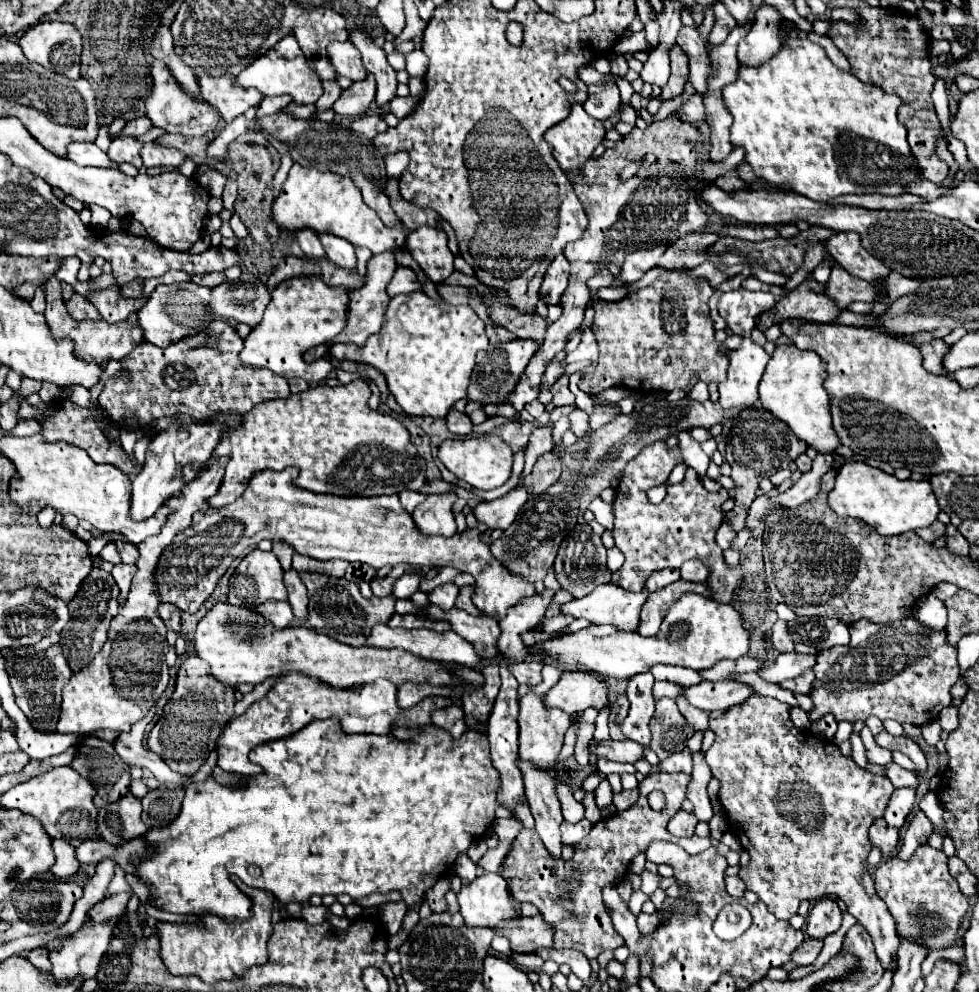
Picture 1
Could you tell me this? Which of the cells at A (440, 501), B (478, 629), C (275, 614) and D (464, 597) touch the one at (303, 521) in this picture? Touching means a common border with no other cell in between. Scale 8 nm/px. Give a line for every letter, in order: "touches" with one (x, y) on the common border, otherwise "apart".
A: touches (429, 534)
B: touches (492, 616)
C: apart
D: touches (475, 604)

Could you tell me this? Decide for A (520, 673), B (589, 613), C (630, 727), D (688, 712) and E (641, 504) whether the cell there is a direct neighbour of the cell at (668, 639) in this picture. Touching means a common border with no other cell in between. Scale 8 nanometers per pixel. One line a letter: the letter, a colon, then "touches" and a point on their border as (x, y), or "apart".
A: touches (536, 660)
B: touches (614, 626)
C: touches (638, 673)
D: apart
E: touches (720, 602)

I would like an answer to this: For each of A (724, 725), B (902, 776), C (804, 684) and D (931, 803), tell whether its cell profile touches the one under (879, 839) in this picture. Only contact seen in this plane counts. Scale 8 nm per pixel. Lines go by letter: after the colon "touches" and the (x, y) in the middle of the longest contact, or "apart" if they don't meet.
A: touches (868, 830)
B: apart
C: apart
D: apart

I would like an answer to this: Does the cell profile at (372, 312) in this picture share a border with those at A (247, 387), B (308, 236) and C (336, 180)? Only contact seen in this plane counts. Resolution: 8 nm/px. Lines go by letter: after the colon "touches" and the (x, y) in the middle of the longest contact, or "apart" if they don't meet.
A: apart
B: apart
C: touches (383, 252)

